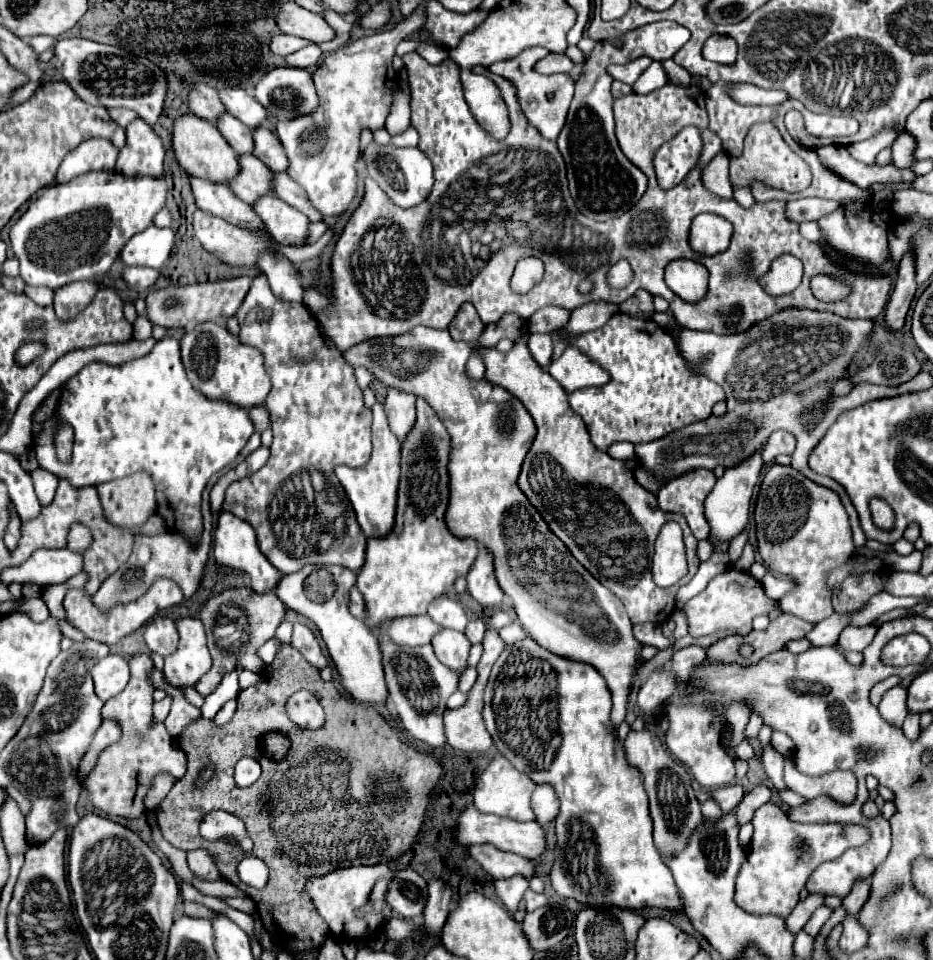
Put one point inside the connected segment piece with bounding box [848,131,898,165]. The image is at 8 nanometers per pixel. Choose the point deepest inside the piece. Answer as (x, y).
(865, 151)

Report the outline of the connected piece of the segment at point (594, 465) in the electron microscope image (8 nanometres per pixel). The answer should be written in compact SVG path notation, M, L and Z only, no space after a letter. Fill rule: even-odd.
M526 335L516 339L516 343L514 343L510 353L500 353L494 347L474 347L474 353L478 353L482 357L484 365L486 365L486 375L484 375L486 381L504 387L516 399L520 399L522 405L526 407L526 411L532 415L532 419L536 423L538 433L536 433L536 439L534 439L534 443L532 443L532 447L530 447L530 451L528 451L528 455L524 459L524 465L522 465L522 471L520 471L520 477L518 477L520 491L538 509L538 513L548 523L548 527L554 531L554 535L558 535L564 541L564 545L568 545L572 555L604 587L608 587L616 597L620 597L620 601L624 603L632 623L662 625L676 611L674 595L676 595L678 587L688 583L694 577L694 573L698 571L698 565L700 565L700 559L696 555L698 541L690 533L690 529L686 525L686 519L682 515L678 515L678 513L664 513L664 511L660 511L658 505L656 505L656 495L650 493L648 489L644 489L624 469L624 461L616 461L608 453L604 453L604 451L600 451L600 449L596 449L592 445L590 435L586 431L586 425L582 423L582 419L568 405L566 391L560 387L558 381L552 379L552 375L548 371L544 371L538 363L534 363L534 359L532 359L532 355L530 355L530 351L526 347ZM672 519L684 531L688 573L674 587L660 589L658 585L654 585L652 573L650 573L652 547L654 547L654 537L658 535L658 529L666 521L672 521Z

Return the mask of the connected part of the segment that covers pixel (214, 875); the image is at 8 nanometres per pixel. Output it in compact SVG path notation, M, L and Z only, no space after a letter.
M196 849L188 851L186 860L189 868L196 877L202 877L206 881L220 879L216 863L212 855L205 849Z

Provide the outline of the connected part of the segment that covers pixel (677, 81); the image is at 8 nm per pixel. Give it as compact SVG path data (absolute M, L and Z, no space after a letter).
M673 59L663 61L662 65L668 79L670 79L673 84L683 87L690 86L691 75L683 67L677 65Z

